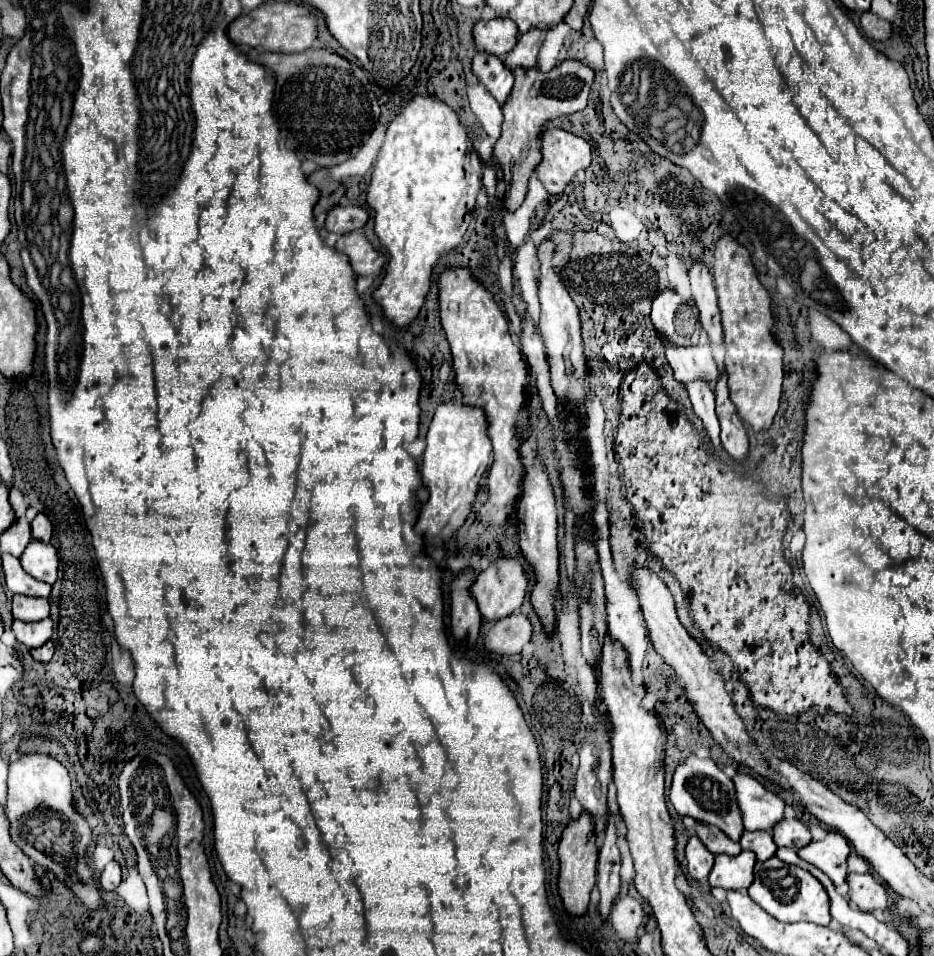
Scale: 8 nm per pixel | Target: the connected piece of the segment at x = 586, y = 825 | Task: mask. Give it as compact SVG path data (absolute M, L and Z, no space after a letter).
M583 811L577 819L571 819L569 825L563 831L561 843L559 843L559 893L565 903L565 909L573 915L583 915L589 905L589 893L595 885L595 873L597 873L597 835L593 827L593 817Z

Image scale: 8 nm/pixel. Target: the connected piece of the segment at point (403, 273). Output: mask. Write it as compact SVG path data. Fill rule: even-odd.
M415 95L389 123L367 191L367 205L375 211L375 235L389 251L387 273L381 285L375 289L373 299L383 307L385 315L395 325L407 327L419 315L429 291L433 263L441 257L441 253L455 249L463 241L479 193L481 173L471 165L469 137L457 119L457 113L443 101Z

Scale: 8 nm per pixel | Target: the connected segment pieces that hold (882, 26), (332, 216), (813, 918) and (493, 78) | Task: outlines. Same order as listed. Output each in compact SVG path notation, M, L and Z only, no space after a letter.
M871 11L861 15L861 29L863 29L865 37L873 39L873 41L885 41L891 35L891 23Z
M337 205L329 211L327 221L325 221L325 229L343 235L343 233L349 233L349 231L361 229L367 223L367 219L369 219L369 213L361 207Z
M777 857L755 863L755 881L749 887L749 897L781 923L807 921L827 925L831 921L829 897L823 885L809 871L795 865L787 865Z
M477 53L473 57L473 73L503 105L513 89L513 73L509 67L505 67L503 59L491 53Z

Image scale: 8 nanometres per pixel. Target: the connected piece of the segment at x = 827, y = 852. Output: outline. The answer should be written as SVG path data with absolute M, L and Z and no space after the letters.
M827 831L821 841L811 841L809 845L797 849L797 855L821 869L835 885L841 885L847 877L849 851L849 843L841 833Z

